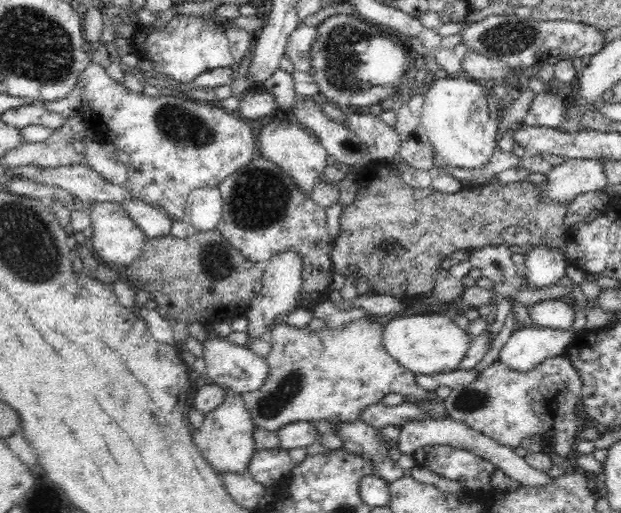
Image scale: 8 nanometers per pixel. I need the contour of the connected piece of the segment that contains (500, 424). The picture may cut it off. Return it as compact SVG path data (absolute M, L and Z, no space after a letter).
M565 356L547 358L526 372L517 372L496 360L478 376L467 388L453 389L449 397L441 401L448 417L513 449L519 447L525 437L543 435L555 439L559 455L565 457L571 453L577 431L587 423L577 412L583 381Z

